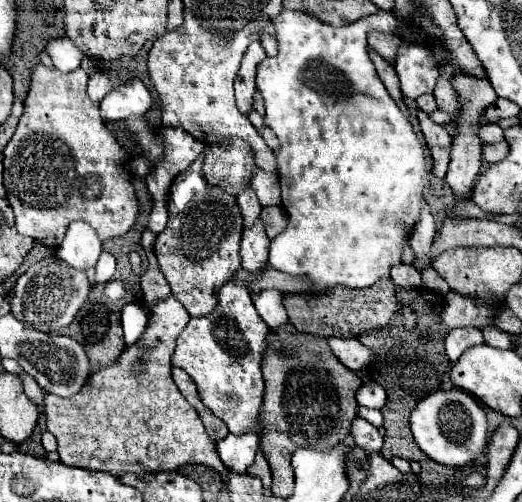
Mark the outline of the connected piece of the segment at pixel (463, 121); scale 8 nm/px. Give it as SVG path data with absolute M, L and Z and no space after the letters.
M455 73L451 77L451 85L453 89L457 91L459 95L459 103L461 103L461 109L455 117L455 135L453 135L453 145L451 145L451 163L449 163L449 169L447 169L447 175L445 175L445 181L451 185L453 193L457 195L457 199L467 199L469 193L471 193L471 187L473 183L477 181L477 175L481 171L481 139L479 139L479 119L481 119L481 113L497 99L497 93L493 91L491 83L487 79L479 79L479 77L473 77L473 75L467 75L467 73Z

